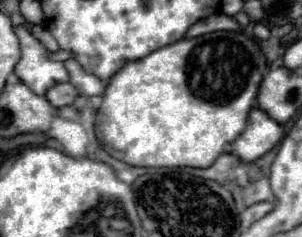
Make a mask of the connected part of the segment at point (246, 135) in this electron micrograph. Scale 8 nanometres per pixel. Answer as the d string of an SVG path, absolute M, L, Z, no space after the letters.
M252 109L250 123L240 133L240 137L232 143L232 151L244 161L256 161L264 153L268 153L284 135L284 127L278 121L272 121L262 109Z

